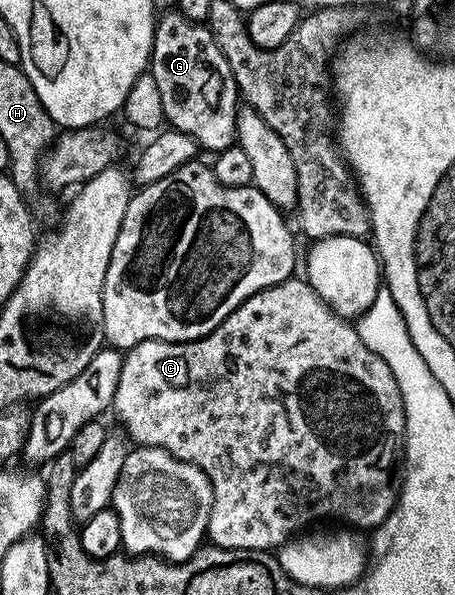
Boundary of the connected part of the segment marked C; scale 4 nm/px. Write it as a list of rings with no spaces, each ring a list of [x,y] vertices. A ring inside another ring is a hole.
[[[290,277],[290,279],[283,281],[279,285],[268,287],[251,297],[247,297],[247,301],[243,301],[243,305],[236,307],[211,334],[205,336],[203,339],[193,339],[190,343],[168,343],[162,339],[148,339],[139,345],[128,348],[123,355],[123,369],[119,373],[119,385],[115,389],[115,397],[113,398],[111,408],[112,414],[117,414],[118,421],[125,426],[123,428],[124,434],[132,442],[134,439],[134,444],[137,447],[158,447],[167,453],[171,453],[176,459],[182,459],[199,469],[203,469],[203,473],[211,481],[211,489],[213,490],[213,504],[211,505],[211,513],[209,514],[207,539],[215,547],[235,549],[236,551],[272,552],[274,549],[281,548],[284,543],[288,543],[298,533],[304,532],[308,528],[305,526],[308,523],[315,522],[316,519],[346,519],[349,522],[346,524],[350,528],[362,529],[361,527],[369,527],[368,529],[376,529],[392,513],[394,507],[397,505],[397,499],[401,495],[403,460],[405,458],[405,406],[403,405],[403,397],[399,393],[399,385],[395,385],[395,373],[391,373],[391,369],[387,365],[387,361],[383,361],[383,357],[379,357],[371,349],[367,349],[367,345],[363,345],[356,326],[350,320],[333,312],[304,278],[297,278]]]

